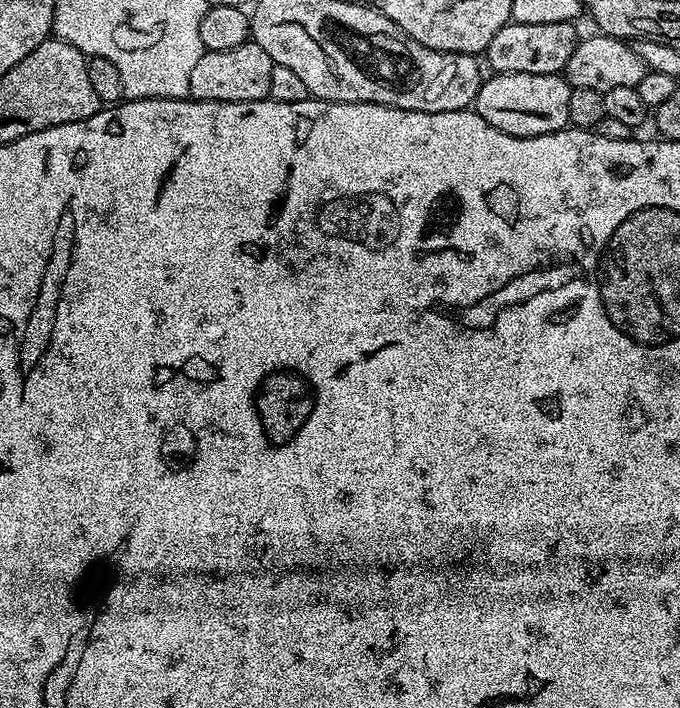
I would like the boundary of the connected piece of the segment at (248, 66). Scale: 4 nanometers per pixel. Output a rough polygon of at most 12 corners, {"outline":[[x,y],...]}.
{"outline":[[255,42],[204,52],[193,100],[269,99],[270,54]]}

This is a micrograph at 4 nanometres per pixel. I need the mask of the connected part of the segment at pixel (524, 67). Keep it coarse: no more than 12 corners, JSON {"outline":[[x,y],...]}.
{"outline":[[509,22],[486,49],[493,73],[560,74],[575,23]]}

